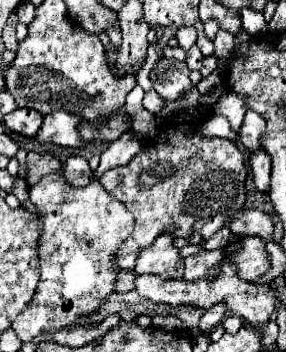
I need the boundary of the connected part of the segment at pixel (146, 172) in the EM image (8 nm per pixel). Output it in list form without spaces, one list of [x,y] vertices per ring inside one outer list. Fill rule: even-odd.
[[[177,124],[177,126],[161,128],[159,136],[153,142],[149,142],[127,166],[107,170],[101,176],[101,186],[111,196],[121,200],[135,218],[135,230],[129,234],[129,238],[123,240],[123,246],[119,246],[115,254],[117,270],[133,270],[137,254],[145,246],[153,244],[153,240],[163,232],[169,232],[173,238],[187,236],[187,234],[193,234],[201,240],[211,238],[221,226],[227,224],[227,220],[235,212],[243,210],[245,178],[247,178],[245,158],[231,140],[203,138],[199,132],[193,130],[191,124]]]

